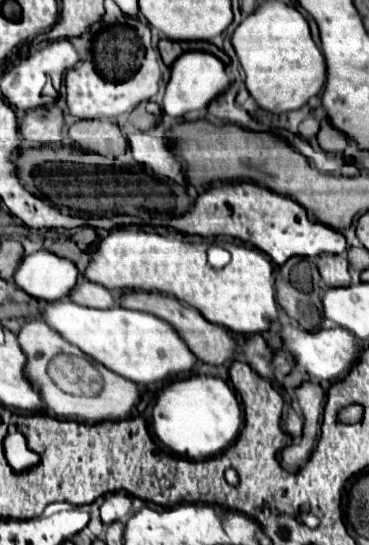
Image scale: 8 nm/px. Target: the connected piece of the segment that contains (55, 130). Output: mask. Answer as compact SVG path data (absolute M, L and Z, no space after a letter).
M55 106L51 108L35 108L19 122L19 132L27 140L37 140L41 144L55 144L61 142L61 126L63 126L63 112Z

